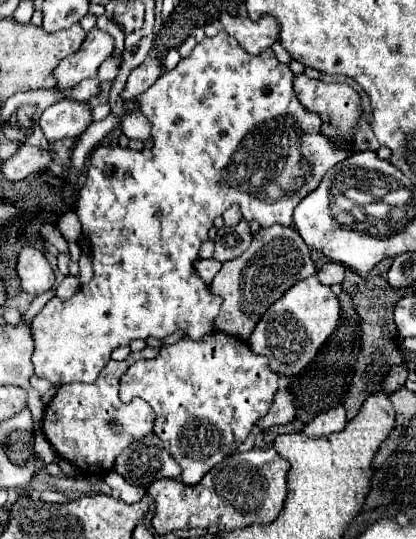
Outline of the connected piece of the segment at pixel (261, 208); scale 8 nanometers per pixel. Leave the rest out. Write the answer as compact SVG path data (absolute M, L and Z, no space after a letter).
M218 32L212 38L204 38L200 44L196 44L196 48L190 52L190 56L182 58L178 62L176 68L164 72L154 86L150 86L140 98L132 98L130 102L138 106L138 112L142 112L150 124L152 124L152 138L154 138L154 146L150 150L130 150L130 148L120 148L120 146L98 146L94 148L92 156L90 156L90 166L88 166L88 176L86 176L86 184L80 190L80 198L76 200L76 214L78 220L82 224L82 232L90 238L90 246L92 246L92 266L94 266L94 278L82 288L82 292L74 294L70 300L60 300L60 298L52 298L40 314L34 316L32 320L32 332L34 332L34 354L32 354L32 364L36 370L36 376L32 376L32 386L40 392L46 394L52 384L62 384L62 382L94 382L100 374L100 370L108 364L110 354L120 348L120 346L128 346L132 340L136 338L166 338L170 334L174 334L176 330L182 330L184 336L192 338L192 340L200 340L204 334L214 330L214 318L218 316L222 298L218 294L212 294L210 284L206 284L194 270L194 262L200 260L200 246L208 240L208 230L212 228L212 222L216 216L222 216L232 204L240 206L243 218L248 221L256 221L262 228L268 228L272 224L292 224L292 212L294 208L300 204L300 200L304 196L308 196L322 180L322 176L328 172L328 168L332 168L334 164L338 164L340 160L348 158L352 152L346 148L338 148L334 146L328 138L324 138L320 134L320 118L314 112L308 112L296 98L296 92L292 88L292 72L286 64L278 62L274 52L268 48L264 52L260 52L258 56L250 56L244 54L244 50L236 44L236 40L232 36L228 36L226 32Z

